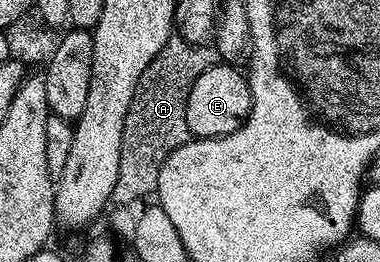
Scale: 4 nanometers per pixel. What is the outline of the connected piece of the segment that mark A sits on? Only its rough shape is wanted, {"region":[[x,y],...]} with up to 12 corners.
{"region":[[173,35],[142,71],[122,131],[112,201],[152,197],[190,139],[186,99],[217,64]]}

